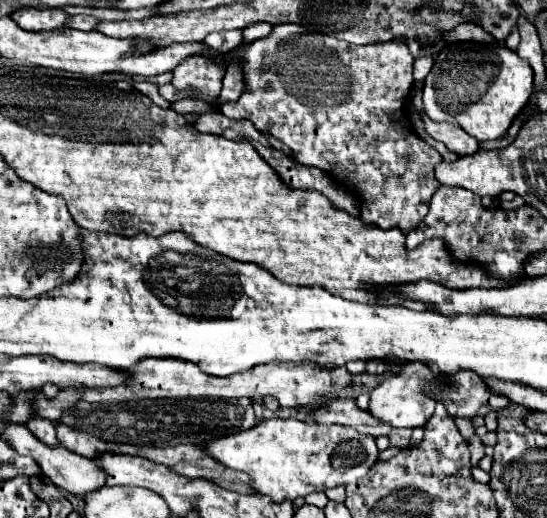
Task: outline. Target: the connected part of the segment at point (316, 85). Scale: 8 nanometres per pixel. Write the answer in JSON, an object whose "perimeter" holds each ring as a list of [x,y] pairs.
{"perimeter":[[[277,24],[269,36],[241,46],[229,54],[243,58],[247,92],[241,94],[237,102],[227,102],[221,106],[225,116],[253,122],[261,134],[275,136],[287,148],[291,148],[299,164],[323,170],[351,192],[355,188],[361,202],[363,222],[379,228],[397,226],[405,234],[419,226],[429,210],[433,192],[439,188],[433,168],[443,158],[435,148],[419,140],[405,114],[405,98],[413,86],[415,58],[403,42],[353,46],[335,38],[307,32],[297,24]]]}

